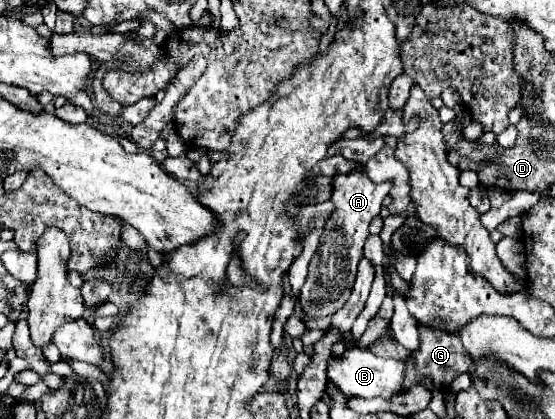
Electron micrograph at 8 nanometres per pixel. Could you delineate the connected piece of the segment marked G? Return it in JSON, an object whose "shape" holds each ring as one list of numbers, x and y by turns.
{"shape":[[419,326,419,348,413,350,411,356,405,360,403,392,407,392,409,388,417,386,417,384,425,386,427,390,449,388,455,376,471,370,471,364,473,364,473,360,471,360,469,352,463,348,459,336,451,336,451,334,439,332,435,328]]}

